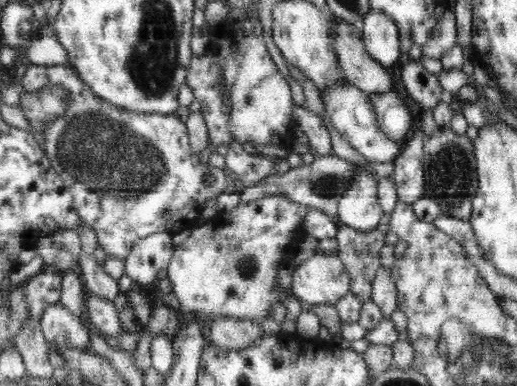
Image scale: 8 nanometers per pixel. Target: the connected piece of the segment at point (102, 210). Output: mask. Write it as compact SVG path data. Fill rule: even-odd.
M70 64L38 66L30 65L21 80L28 93L46 87L64 87L70 93L66 114L44 126L42 146L50 159L52 168L60 175L73 195L74 207L84 225L96 233L98 243L108 257L127 260L136 240L156 233L176 235L192 230L211 199L216 199L227 190L230 180L222 169L203 164L192 150L186 123L178 114L140 113L127 111L118 105L98 97L88 84L80 79ZM204 174L211 174L215 182L205 182Z

